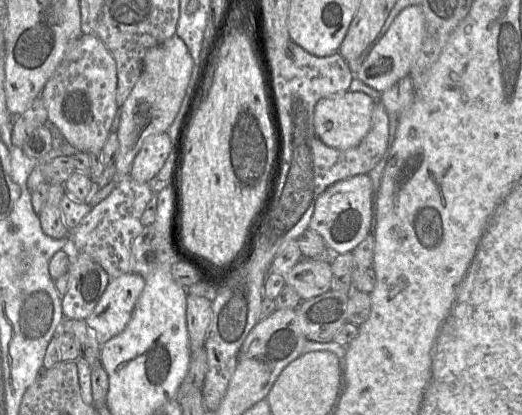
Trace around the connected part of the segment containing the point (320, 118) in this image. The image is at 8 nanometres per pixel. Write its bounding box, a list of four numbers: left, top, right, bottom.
[313,90,374,150]

